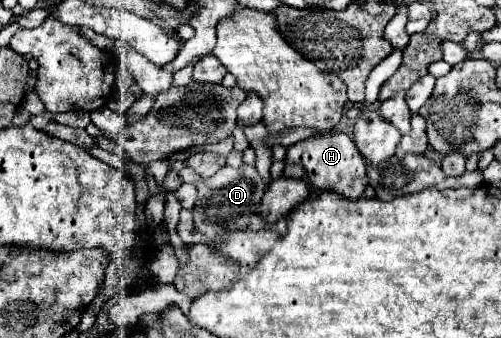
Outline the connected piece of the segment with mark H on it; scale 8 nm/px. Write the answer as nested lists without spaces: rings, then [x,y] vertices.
[[[325,133],[315,135],[309,139],[303,139],[287,149],[287,161],[299,163],[307,171],[307,179],[313,187],[321,191],[335,191],[345,195],[347,199],[357,199],[363,195],[363,189],[367,187],[367,175],[365,175],[365,161],[359,153],[355,141],[345,133]]]

